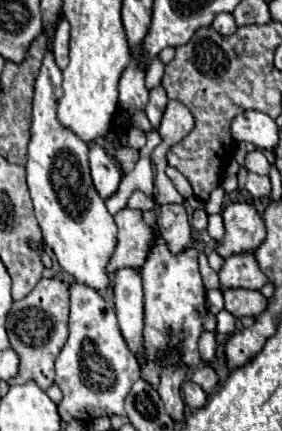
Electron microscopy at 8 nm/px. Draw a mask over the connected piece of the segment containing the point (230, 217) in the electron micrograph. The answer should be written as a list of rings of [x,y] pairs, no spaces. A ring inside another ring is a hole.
[[[232,202],[222,212],[226,234],[216,242],[216,252],[222,258],[254,252],[264,240],[264,220],[260,212],[248,202]]]

